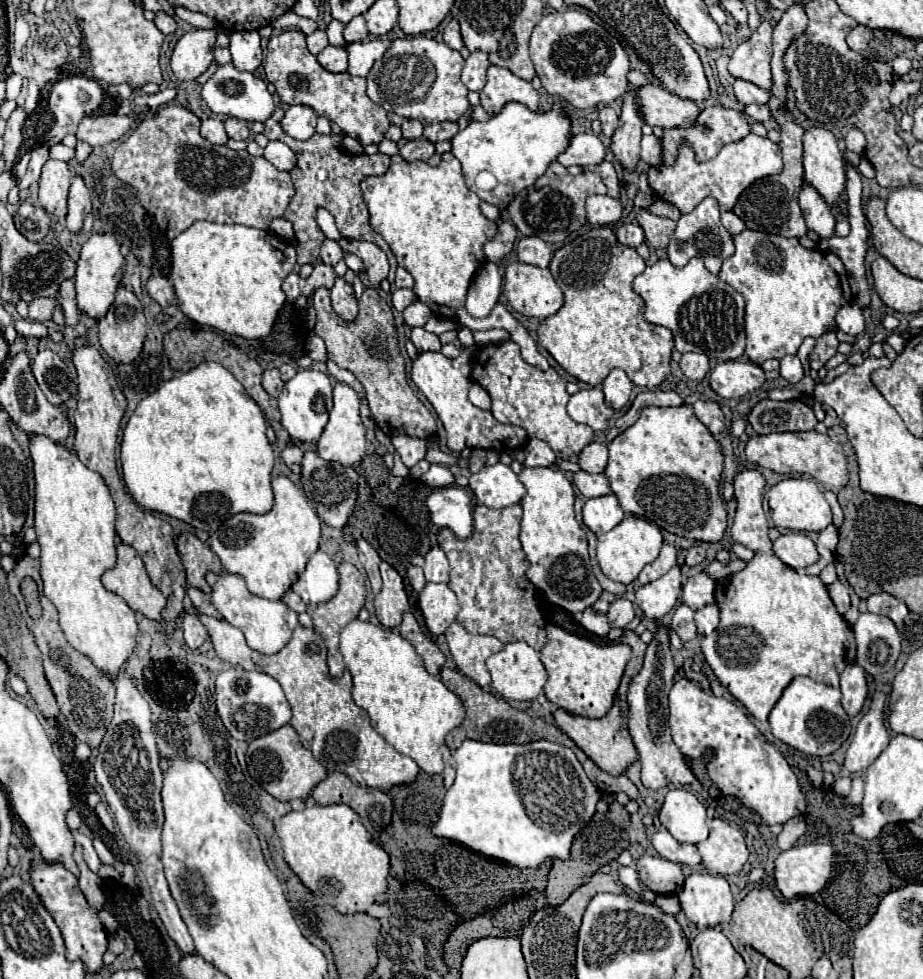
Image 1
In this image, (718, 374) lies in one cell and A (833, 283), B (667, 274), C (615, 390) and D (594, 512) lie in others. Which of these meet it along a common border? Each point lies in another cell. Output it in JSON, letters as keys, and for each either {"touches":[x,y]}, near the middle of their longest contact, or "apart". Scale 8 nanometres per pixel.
{"A":{"touches":[752,361]},"B":{"touches":[728,359]},"C":"apart","D":"apart"}

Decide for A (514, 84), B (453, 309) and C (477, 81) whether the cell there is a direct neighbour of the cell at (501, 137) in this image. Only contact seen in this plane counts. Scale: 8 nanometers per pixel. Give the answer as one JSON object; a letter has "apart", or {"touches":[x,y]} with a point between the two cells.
{"A":{"touches":[519,103]},"B":{"touches":[463,176]},"C":"apart"}

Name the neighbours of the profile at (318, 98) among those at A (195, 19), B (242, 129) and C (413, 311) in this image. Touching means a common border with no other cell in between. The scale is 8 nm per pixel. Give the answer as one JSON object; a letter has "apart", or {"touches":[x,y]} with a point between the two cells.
{"A":"apart","B":"apart","C":"apart"}

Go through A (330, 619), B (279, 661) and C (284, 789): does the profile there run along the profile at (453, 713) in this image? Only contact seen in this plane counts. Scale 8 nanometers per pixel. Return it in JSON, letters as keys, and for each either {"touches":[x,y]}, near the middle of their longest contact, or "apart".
{"A":{"touches":[338,642]},"B":{"touches":[373,727]},"C":"apart"}

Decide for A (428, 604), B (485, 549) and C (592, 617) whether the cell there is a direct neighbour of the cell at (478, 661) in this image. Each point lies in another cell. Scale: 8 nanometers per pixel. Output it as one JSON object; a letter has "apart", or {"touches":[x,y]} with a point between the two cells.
{"A":{"touches":[447,626]},"B":{"touches":[480,633]},"C":"apart"}

